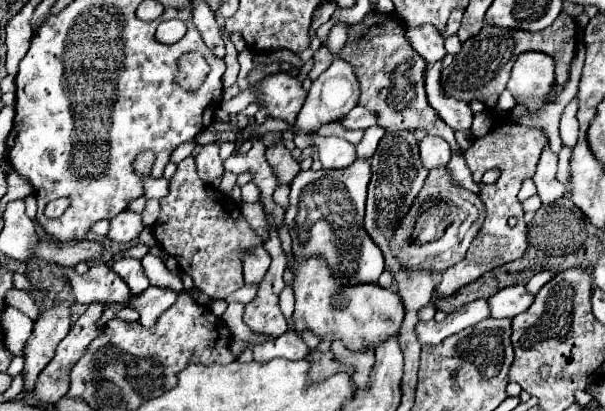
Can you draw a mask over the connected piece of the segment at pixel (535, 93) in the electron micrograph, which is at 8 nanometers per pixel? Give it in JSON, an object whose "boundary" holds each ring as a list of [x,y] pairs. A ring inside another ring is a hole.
{"boundary":[[[526,51],[518,55],[508,81],[508,91],[514,95],[518,105],[524,105],[530,113],[542,109],[554,91],[554,59],[546,53]]]}

